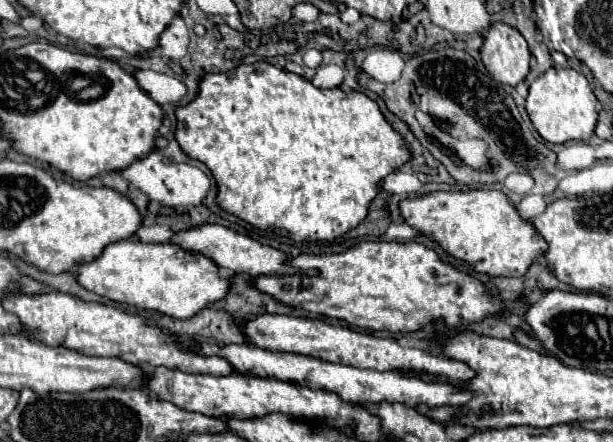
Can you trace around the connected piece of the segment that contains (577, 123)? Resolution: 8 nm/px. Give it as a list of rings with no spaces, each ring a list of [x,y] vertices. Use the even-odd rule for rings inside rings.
[[[549,68],[531,86],[525,100],[527,114],[543,140],[563,144],[567,140],[589,140],[597,124],[597,98],[581,72],[571,68]]]

